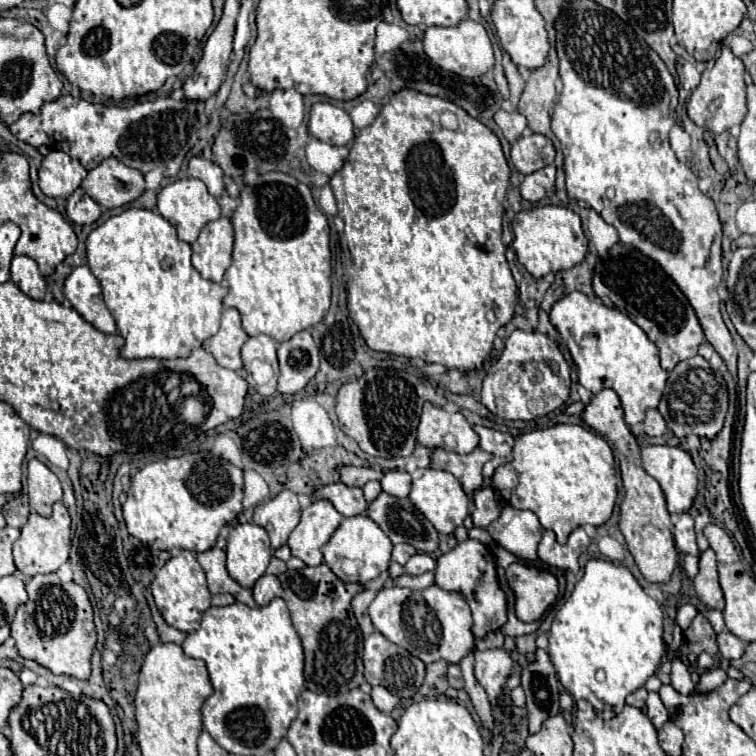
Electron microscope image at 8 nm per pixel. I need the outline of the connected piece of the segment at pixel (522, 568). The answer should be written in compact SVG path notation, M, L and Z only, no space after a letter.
M523 563L507 567L507 579L517 595L517 617L521 621L537 621L555 601L559 591L557 579L549 571L527 567Z

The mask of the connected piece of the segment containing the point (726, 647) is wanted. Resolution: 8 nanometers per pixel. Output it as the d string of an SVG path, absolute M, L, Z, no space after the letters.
M721 631L717 633L717 645L719 645L719 653L723 655L723 659L739 659L745 651L743 639L731 635L729 631Z

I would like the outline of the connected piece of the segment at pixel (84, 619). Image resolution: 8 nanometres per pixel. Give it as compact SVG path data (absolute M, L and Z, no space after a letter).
M47 573L31 577L31 581L25 583L25 591L29 599L17 607L11 623L11 637L15 639L19 655L37 661L55 675L87 679L91 673L89 661L97 635L93 625L93 609L85 589L73 581L61 583L55 573Z

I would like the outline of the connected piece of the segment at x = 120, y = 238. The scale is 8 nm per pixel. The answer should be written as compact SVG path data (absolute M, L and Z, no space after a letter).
M125 209L123 213L109 217L87 237L87 263L101 283L103 301L117 323L117 331L125 339L125 345L121 347L125 359L187 357L193 349L199 349L205 339L217 333L227 289L219 283L205 281L195 271L191 265L191 245L181 241L175 227L171 227L171 223L159 213L147 209Z

